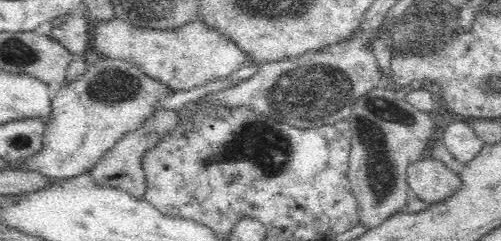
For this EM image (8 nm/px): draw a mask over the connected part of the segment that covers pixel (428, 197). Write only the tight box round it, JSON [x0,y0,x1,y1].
[407,156,460,203]

